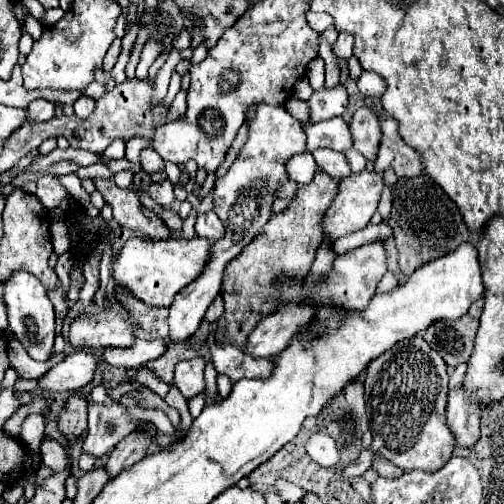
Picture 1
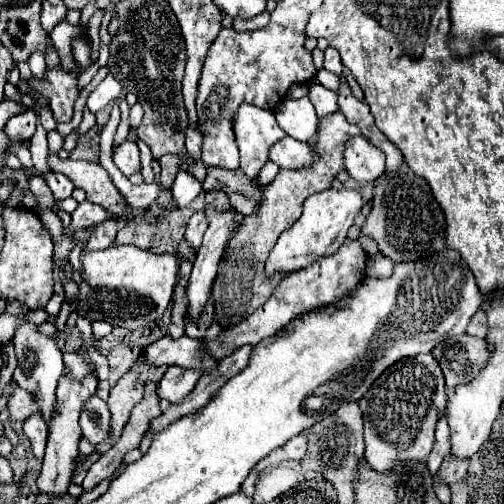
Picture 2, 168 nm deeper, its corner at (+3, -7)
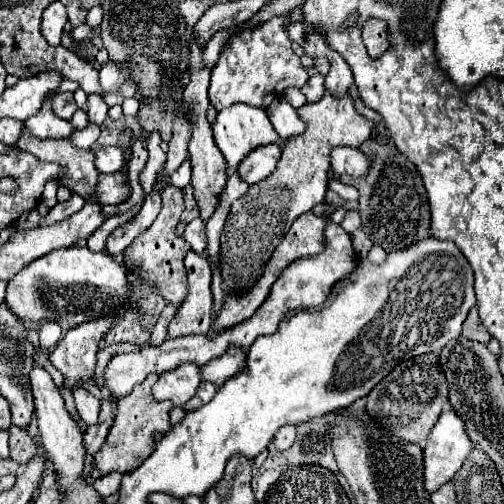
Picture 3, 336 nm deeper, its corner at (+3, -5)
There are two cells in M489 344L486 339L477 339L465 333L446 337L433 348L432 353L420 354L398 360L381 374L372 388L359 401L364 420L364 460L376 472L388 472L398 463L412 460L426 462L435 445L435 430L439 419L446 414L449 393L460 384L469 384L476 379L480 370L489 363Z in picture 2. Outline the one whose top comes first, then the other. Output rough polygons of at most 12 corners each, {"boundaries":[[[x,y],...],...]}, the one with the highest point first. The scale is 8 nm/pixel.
{"boundaries":[[[446,337],[432,354],[447,392],[489,363],[486,339]],[[432,353],[359,401],[376,472],[426,462],[449,392]]]}

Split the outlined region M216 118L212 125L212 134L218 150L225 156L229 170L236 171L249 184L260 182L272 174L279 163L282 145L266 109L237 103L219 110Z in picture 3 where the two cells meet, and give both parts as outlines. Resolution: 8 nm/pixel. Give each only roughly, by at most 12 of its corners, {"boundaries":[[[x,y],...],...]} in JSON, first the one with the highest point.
{"boundaries":[[[237,103],[212,125],[229,170],[280,143],[266,109]],[[280,143],[258,146],[233,170],[249,184],[272,174]]]}

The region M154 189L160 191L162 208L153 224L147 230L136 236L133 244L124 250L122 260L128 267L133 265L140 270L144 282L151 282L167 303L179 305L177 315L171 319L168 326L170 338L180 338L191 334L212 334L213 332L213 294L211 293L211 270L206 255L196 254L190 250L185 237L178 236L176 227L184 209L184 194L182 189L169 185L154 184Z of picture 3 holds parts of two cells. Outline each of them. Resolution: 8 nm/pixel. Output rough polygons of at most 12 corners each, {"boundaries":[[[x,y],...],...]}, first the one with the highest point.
{"boundaries":[[[154,184],[162,208],[122,260],[173,305],[188,293],[190,246],[176,227],[182,189]],[[206,255],[185,256],[188,293],[170,338],[213,332]]]}

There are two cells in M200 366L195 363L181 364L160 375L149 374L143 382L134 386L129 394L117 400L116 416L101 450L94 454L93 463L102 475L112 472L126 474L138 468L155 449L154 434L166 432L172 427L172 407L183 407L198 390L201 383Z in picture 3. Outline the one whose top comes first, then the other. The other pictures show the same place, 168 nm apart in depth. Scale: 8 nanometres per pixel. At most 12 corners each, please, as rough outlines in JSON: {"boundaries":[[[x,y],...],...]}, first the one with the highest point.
{"boundaries":[[[181,364],[159,375],[157,401],[183,407],[195,396],[200,366]],[[149,374],[117,400],[104,446],[102,475],[126,474],[171,429],[173,403],[157,401]]]}

